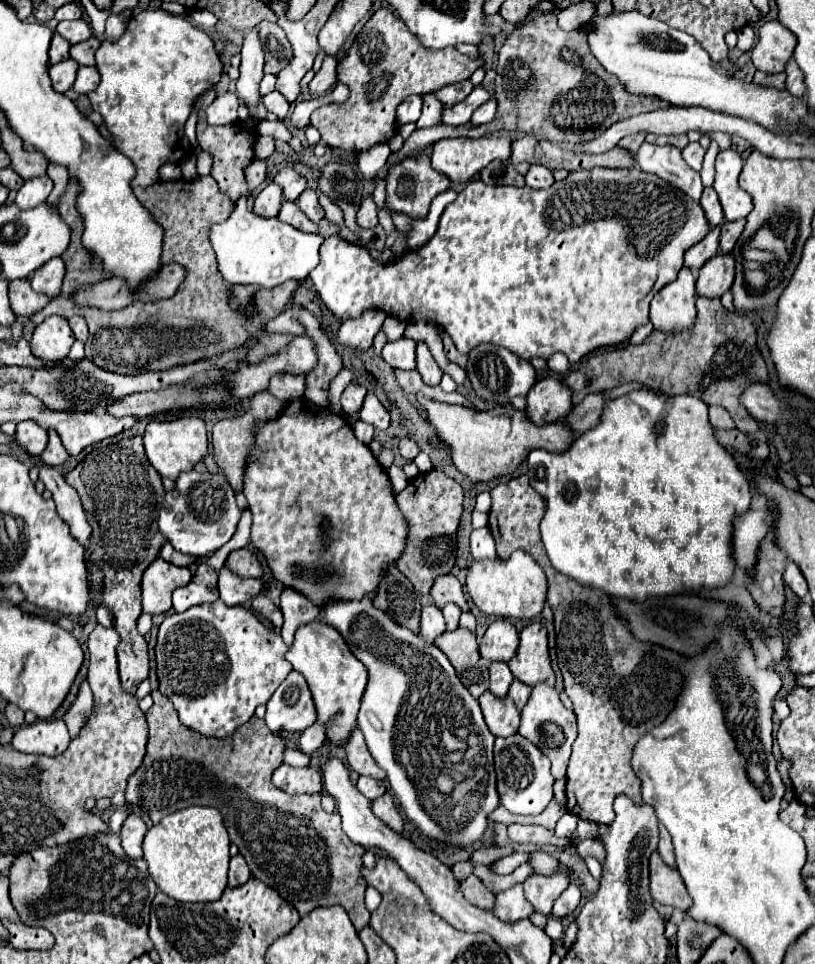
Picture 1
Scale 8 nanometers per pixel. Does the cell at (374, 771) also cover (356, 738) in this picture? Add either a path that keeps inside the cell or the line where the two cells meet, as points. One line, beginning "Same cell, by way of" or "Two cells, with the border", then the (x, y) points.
Same cell, by way of (363, 770)

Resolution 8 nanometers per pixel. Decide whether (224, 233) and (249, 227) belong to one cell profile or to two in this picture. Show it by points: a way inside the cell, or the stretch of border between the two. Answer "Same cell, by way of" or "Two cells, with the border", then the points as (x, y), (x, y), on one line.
Same cell, by way of (238, 233)

